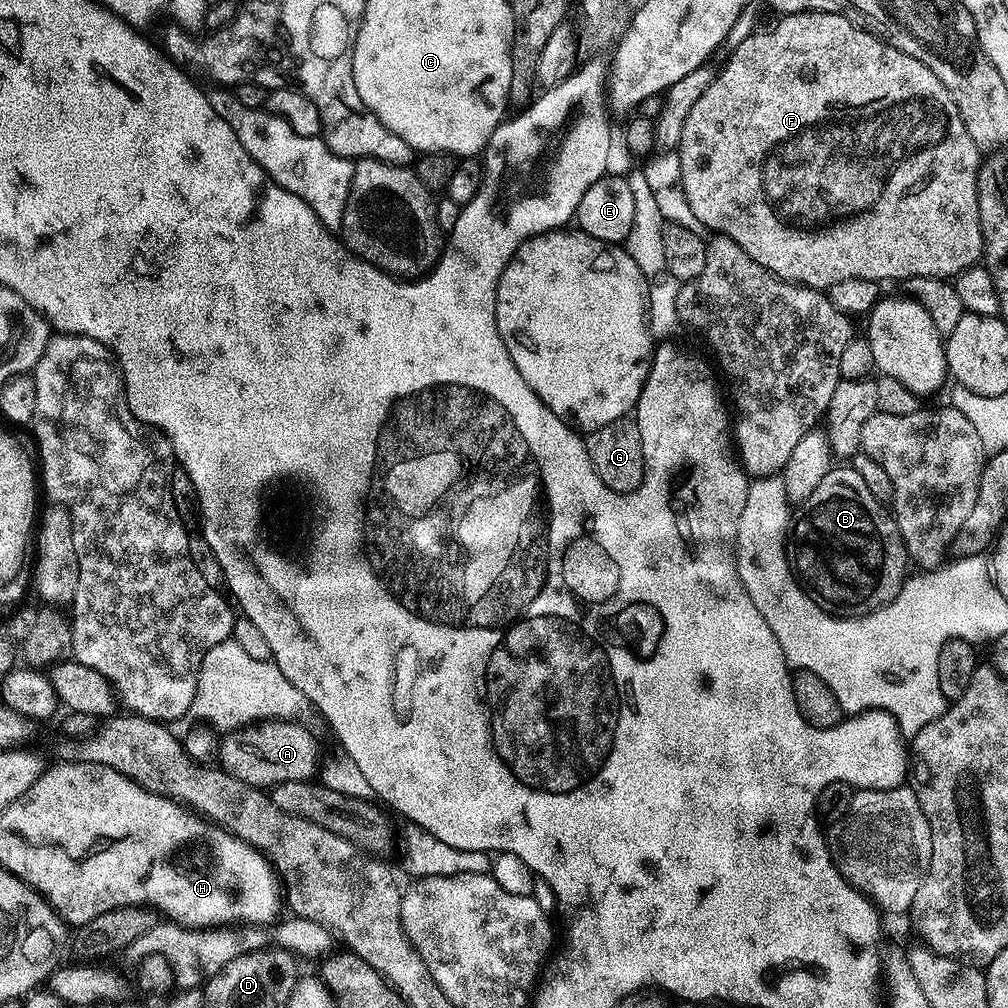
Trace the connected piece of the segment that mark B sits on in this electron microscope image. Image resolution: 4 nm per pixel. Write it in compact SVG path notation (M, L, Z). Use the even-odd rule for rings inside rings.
M832 466L825 474L825 477L818 483L818 486L815 487L814 492L806 498L803 504L799 505L797 512L800 513L798 513L797 516L795 513L794 519L790 524L790 543L787 545L786 551L792 565L792 573L796 575L796 580L800 583L801 588L803 588L812 599L818 602L820 608L841 618L859 618L868 616L872 612L877 612L882 606L891 604L895 596L902 590L904 581L909 575L910 569L908 569L908 564L910 565L910 557L904 545L902 534L896 525L895 515L885 507L882 501L874 498L874 494L870 494L870 489L866 487L866 482L862 478L862 474L858 474L850 466L844 466L844 468Z

